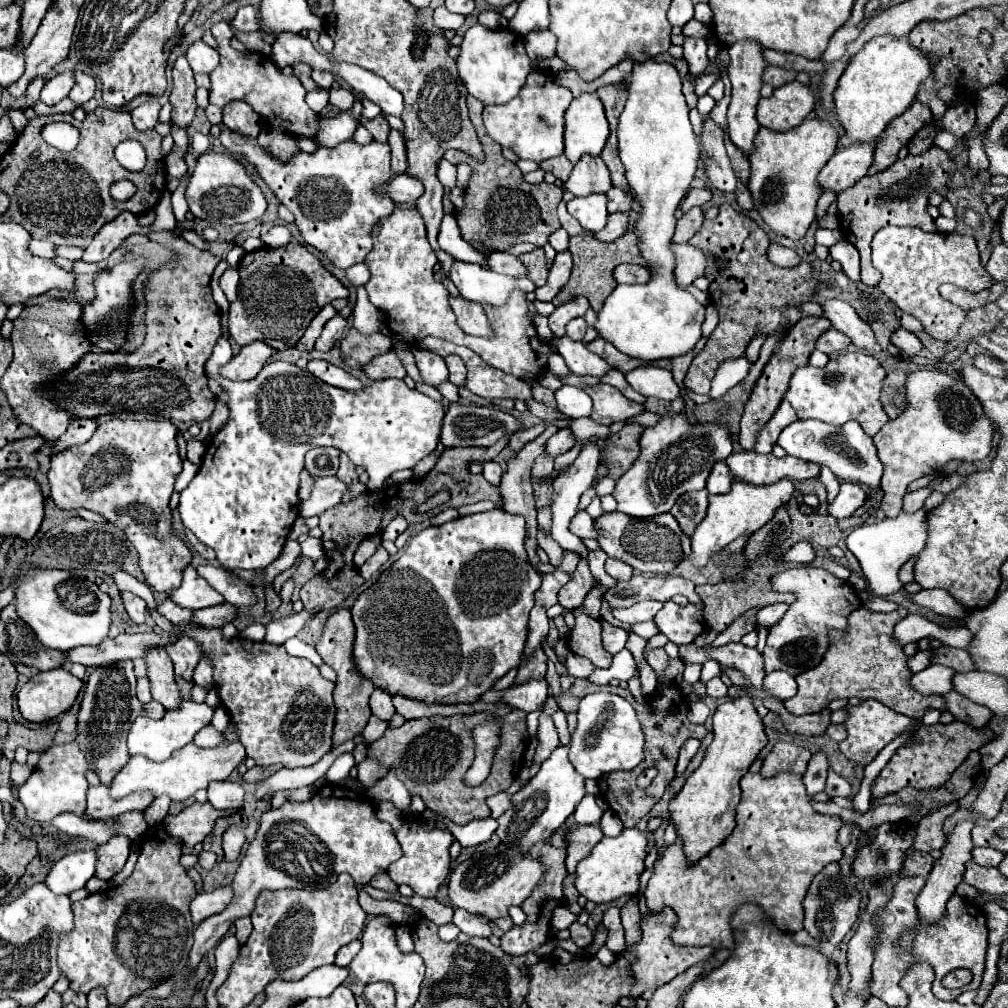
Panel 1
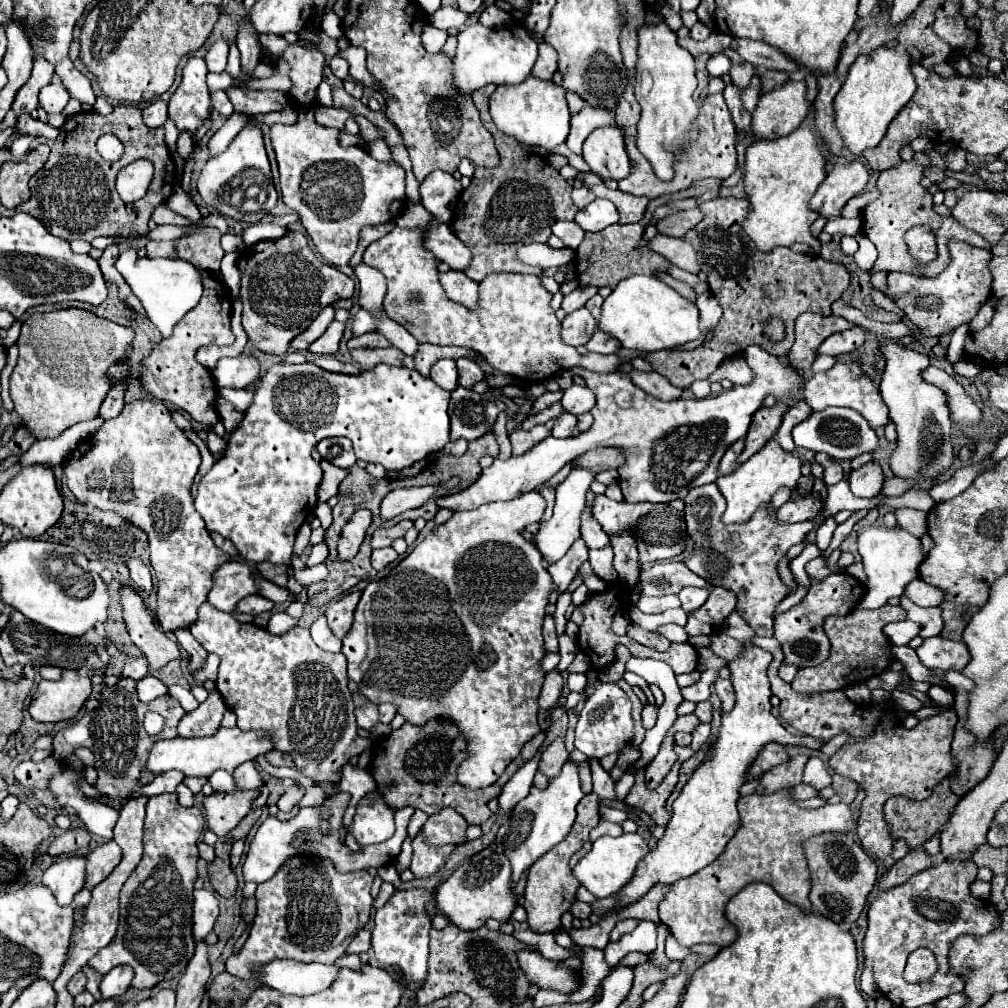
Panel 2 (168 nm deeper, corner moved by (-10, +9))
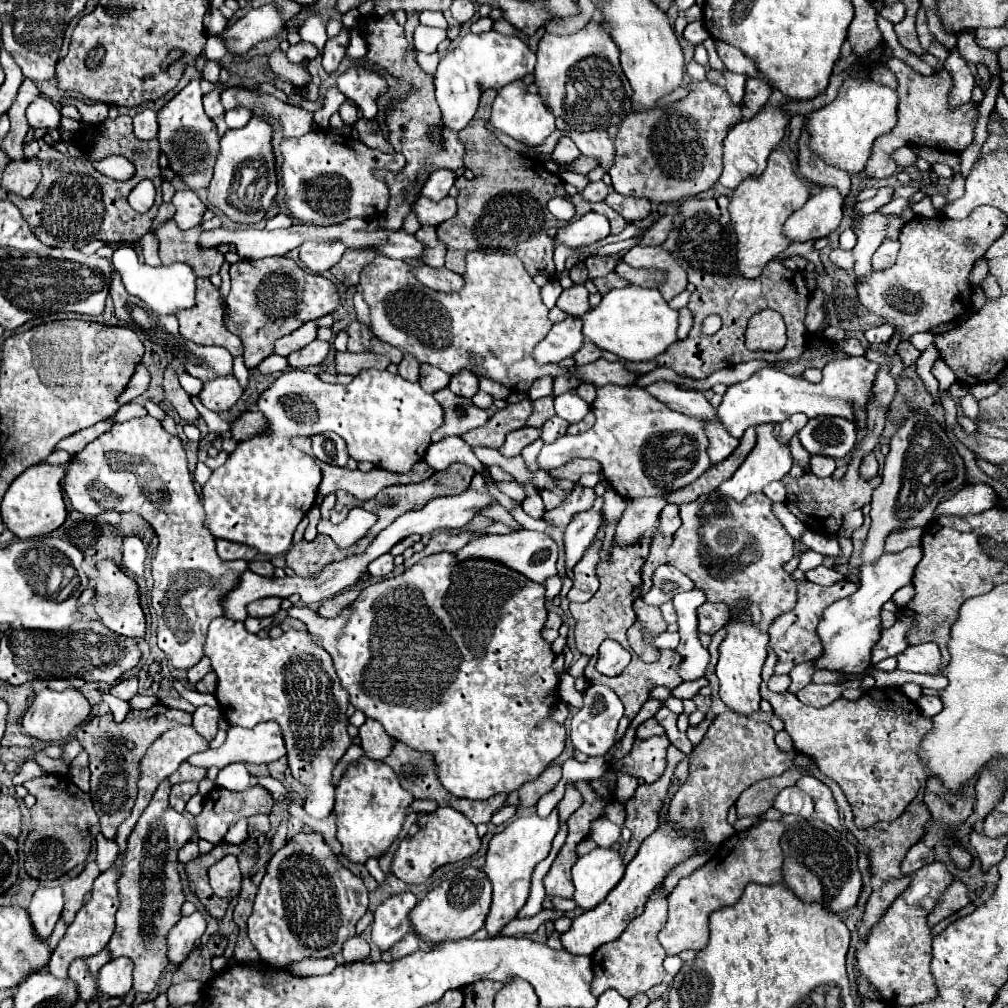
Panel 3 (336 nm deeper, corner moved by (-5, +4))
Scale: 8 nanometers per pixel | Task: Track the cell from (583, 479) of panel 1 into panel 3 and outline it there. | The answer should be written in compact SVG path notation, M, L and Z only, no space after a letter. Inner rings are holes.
M517 531L517 533L507 533L507 535L481 535L473 541L469 541L463 549L455 551L457 561L467 561L467 559L487 559L487 561L497 561L499 565L507 565L509 569L523 573L529 577L533 583L545 583L549 577L557 575L557 555L559 547L547 537L545 533L537 531Z

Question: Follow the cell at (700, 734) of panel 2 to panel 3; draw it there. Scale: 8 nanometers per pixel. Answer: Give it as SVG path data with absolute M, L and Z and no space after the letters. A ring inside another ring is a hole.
M705 717L697 727L689 727L689 729L687 729L687 737L691 739L693 745L699 745L699 741L705 737L705 733L707 733L707 729L709 729L711 723L713 723L713 719Z

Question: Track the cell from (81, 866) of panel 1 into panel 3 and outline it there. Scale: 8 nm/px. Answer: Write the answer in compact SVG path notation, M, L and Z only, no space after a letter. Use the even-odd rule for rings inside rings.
M39 887L33 895L31 905L27 907L29 919L33 921L33 929L37 929L37 937L49 937L59 921L63 909L63 891L61 887Z

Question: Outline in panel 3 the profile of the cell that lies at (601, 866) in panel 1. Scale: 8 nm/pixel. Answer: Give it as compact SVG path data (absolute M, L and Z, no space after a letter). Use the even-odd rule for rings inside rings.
M597 847L591 853L579 857L579 861L573 865L573 885L575 885L575 893L573 893L573 901L577 903L577 907L581 909L593 909L599 903L605 901L607 893L621 881L625 873L625 865L621 863L621 855L613 849L603 849Z

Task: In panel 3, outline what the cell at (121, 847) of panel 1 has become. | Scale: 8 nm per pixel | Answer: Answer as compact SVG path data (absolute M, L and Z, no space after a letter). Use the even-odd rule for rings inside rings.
M89 863L81 875L69 879L63 885L63 897L65 897L65 907L61 911L61 919L65 921L65 925L69 925L73 921L73 917L77 915L77 911L85 905L85 901L91 897L91 889L93 889L93 881L99 877L99 869L97 863Z

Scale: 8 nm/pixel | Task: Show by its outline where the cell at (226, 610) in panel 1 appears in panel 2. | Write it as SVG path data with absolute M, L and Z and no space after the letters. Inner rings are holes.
M252 594L252 596L246 596L246 598L242 598L242 600L236 604L236 612L258 616L258 614L262 614L262 612L268 612L268 610L272 610L272 606L274 606L274 602L270 602L270 600L262 598L262 596L256 596L256 594Z

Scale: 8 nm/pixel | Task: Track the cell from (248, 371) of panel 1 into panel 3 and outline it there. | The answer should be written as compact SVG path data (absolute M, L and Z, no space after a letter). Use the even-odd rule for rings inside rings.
M229 375L229 377L217 377L213 381L207 381L203 391L199 393L199 401L207 409L215 413L223 413L223 411L229 411L239 401L241 395L243 395L243 389L239 381L233 375Z

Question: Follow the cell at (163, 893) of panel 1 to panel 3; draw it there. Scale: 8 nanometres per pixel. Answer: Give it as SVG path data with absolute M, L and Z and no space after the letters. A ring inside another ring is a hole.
M163 781L151 797L151 803L141 813L141 821L129 833L125 861L117 879L119 889L119 911L117 927L107 945L111 957L129 957L135 963L133 971L133 989L135 991L153 991L163 969L167 967L167 933L181 919L181 905L185 897L181 893L181 881L177 873L177 849L185 845L195 833L195 827L181 813L169 805L169 781Z

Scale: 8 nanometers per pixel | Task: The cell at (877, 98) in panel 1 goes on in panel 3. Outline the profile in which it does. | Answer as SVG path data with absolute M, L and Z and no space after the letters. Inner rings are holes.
M861 77L845 79L845 83L839 87L837 99L821 107L819 111L813 111L805 119L805 129L809 133L809 149L817 153L825 163L841 171L861 173L871 155L873 141L895 127L897 103L899 97L889 87Z

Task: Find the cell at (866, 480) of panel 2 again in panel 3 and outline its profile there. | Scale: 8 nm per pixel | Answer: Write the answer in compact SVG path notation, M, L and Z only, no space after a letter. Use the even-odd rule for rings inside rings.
M871 451L871 453L867 453L867 455L863 457L863 461L861 461L861 475L863 475L865 479L871 479L871 477L877 475L877 469L879 469L877 457L875 457L875 453Z

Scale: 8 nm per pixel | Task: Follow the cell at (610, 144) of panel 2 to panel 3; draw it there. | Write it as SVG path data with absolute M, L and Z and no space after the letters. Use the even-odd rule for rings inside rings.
M601 129L601 131L587 131L587 133L567 131L567 135L573 139L577 149L581 151L581 155L599 159L603 169L609 169L613 165L615 147L613 147L609 131L605 131L605 129Z

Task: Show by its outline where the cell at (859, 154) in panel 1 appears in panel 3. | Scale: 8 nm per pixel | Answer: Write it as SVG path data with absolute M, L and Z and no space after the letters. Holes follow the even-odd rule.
M819 189L809 201L785 221L785 237L795 243L817 241L835 231L841 223L843 197L837 189Z

